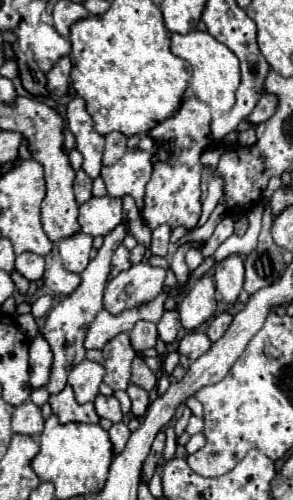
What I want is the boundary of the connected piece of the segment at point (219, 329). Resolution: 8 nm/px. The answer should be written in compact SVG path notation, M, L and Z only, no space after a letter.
M223 312L223 314L219 314L219 316L215 316L213 320L211 320L211 324L209 324L209 330L207 330L207 336L213 340L213 342L217 342L223 334L225 334L225 330L229 328L229 324L231 324L231 320L233 320L233 316L229 314L229 312Z

